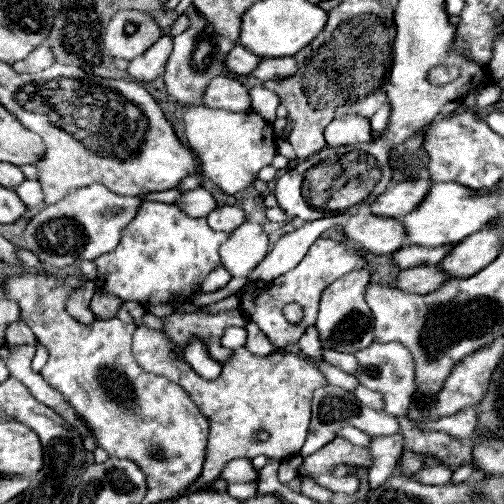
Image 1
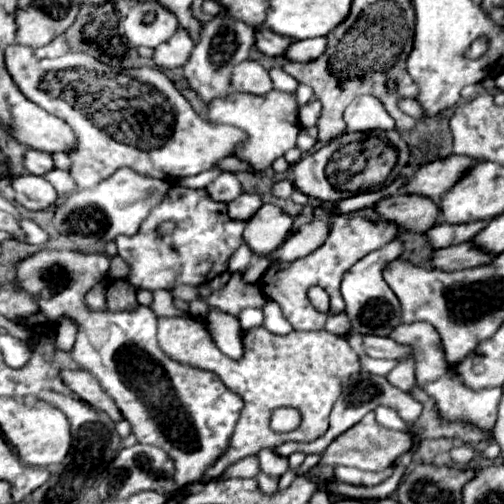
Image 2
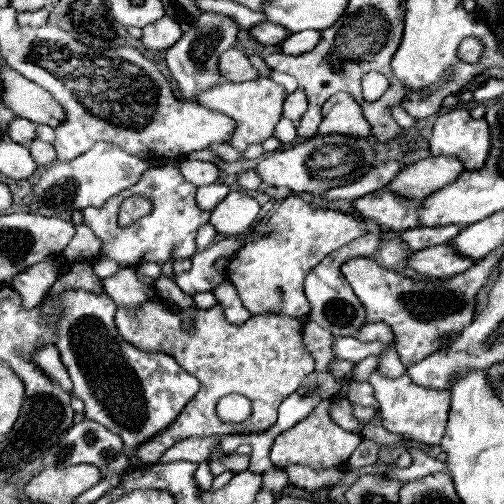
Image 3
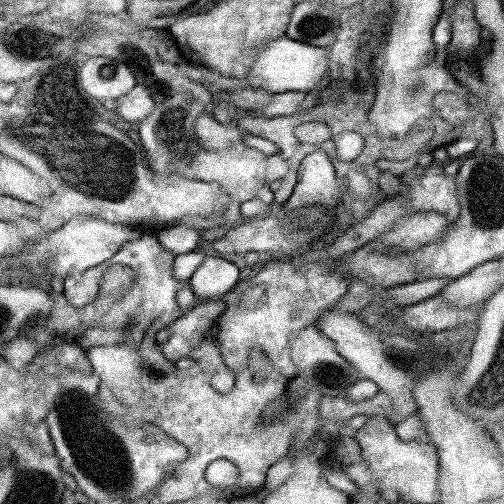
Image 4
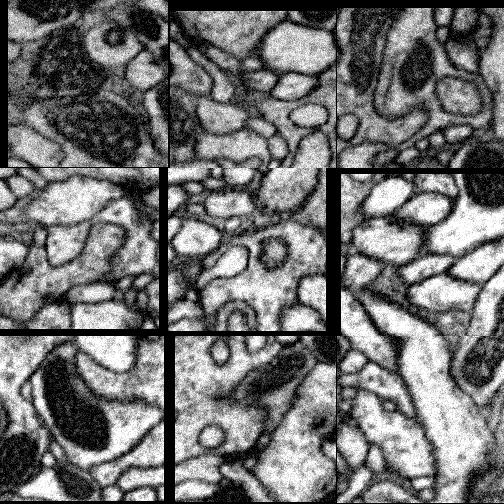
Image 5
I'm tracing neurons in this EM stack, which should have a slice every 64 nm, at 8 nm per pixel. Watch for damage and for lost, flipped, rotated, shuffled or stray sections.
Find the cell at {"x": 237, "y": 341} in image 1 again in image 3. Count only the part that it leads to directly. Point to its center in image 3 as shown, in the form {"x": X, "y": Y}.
{"x": 206, "y": 301}

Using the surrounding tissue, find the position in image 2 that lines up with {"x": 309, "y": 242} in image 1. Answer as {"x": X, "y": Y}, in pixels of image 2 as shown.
{"x": 332, "y": 224}

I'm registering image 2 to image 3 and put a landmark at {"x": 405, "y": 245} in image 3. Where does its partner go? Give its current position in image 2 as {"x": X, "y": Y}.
{"x": 440, "y": 241}

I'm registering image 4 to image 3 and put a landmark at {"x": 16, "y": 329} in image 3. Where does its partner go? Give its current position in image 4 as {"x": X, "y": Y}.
{"x": 1, "y": 405}

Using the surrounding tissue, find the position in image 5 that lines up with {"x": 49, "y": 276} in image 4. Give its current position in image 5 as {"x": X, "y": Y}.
{"x": 31, "y": 231}

